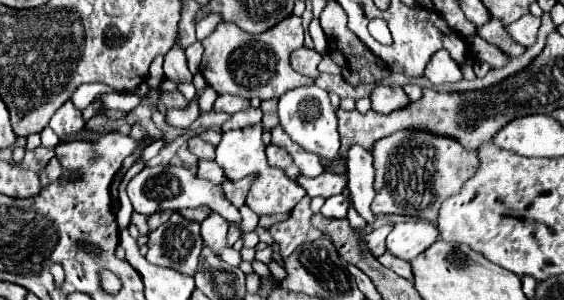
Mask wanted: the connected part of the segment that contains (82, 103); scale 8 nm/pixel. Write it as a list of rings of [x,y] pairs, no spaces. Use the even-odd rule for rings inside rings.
[[[81,85],[75,93],[73,93],[73,97],[71,97],[71,101],[73,101],[73,105],[77,107],[77,109],[85,109],[93,99],[95,99],[95,95],[99,95],[99,93],[111,93],[116,92],[114,89],[107,89],[105,85]]]

